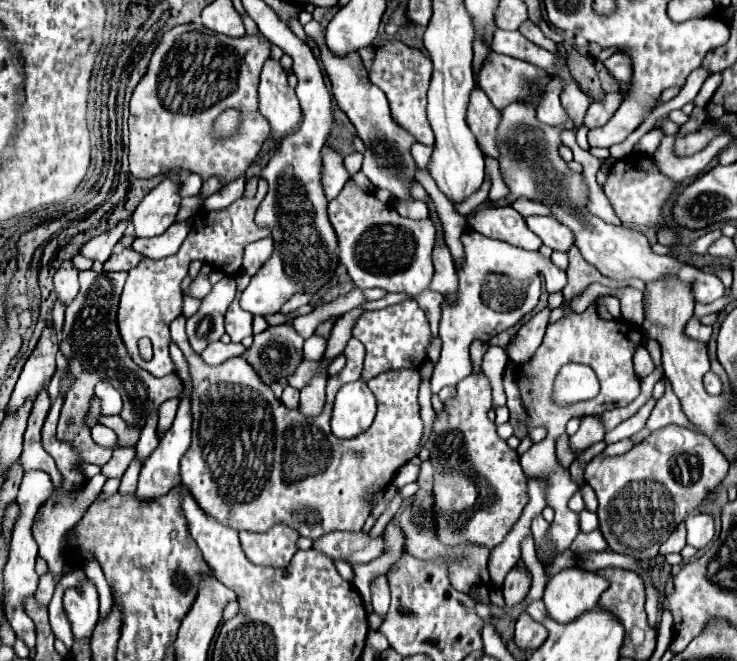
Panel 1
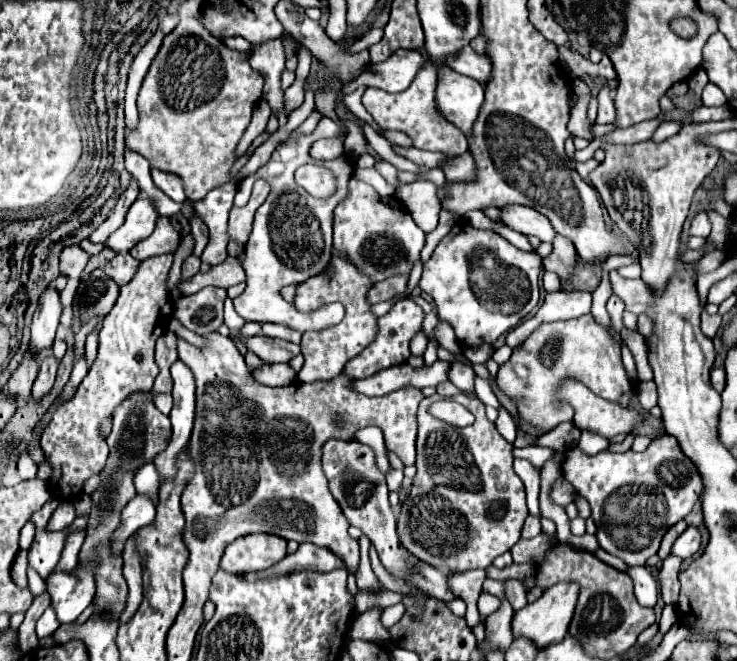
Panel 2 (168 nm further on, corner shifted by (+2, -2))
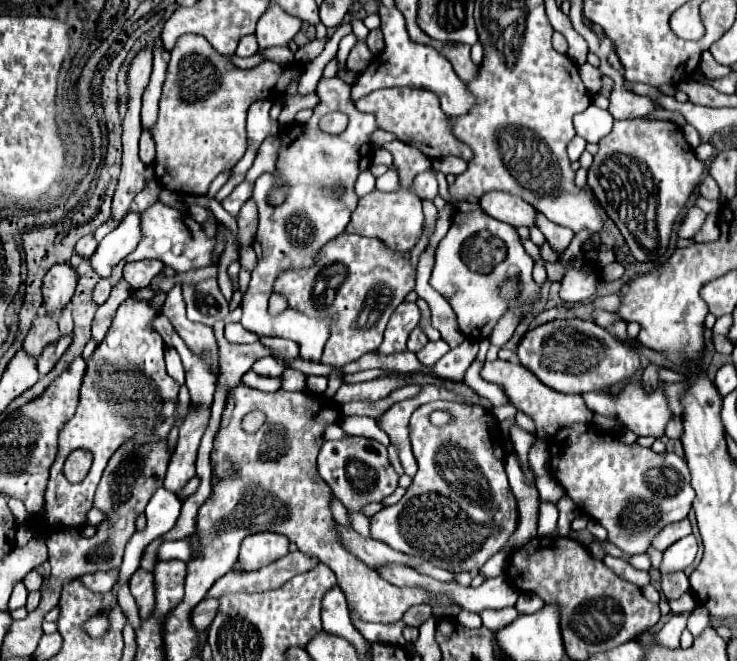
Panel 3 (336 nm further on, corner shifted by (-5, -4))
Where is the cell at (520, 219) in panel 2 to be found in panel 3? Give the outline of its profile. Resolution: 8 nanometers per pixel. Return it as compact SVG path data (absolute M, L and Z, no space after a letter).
M489 192L485 198L479 198L481 210L485 210L489 216L503 220L511 226L531 226L535 224L535 210L525 202L523 198L517 198L513 194L505 192Z

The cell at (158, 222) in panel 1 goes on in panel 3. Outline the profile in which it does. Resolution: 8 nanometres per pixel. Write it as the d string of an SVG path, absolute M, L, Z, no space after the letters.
M131 212L125 216L125 220L109 232L97 246L95 254L89 258L89 266L99 278L109 278L111 270L135 250L135 246L141 240L139 230L139 212Z

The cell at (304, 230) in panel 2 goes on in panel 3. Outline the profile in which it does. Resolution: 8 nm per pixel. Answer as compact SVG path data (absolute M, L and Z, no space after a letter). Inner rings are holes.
M337 76L321 78L315 92L319 96L319 104L313 108L313 116L309 118L309 122L298 125L293 123L288 130L286 126L281 132L283 146L279 148L279 156L277 156L279 178L271 174L261 174L255 182L253 200L257 202L259 208L259 228L255 234L253 250L257 254L257 268L251 274L251 284L243 298L243 318L241 318L245 330L257 336L277 336L297 342L299 356L309 362L321 362L323 342L327 342L329 338L329 326L333 318L324 312L309 317L290 308L279 316L269 316L267 300L273 292L275 278L283 270L311 266L323 244L327 244L337 234L341 234L349 224L349 216L357 208L357 200L359 200L355 196L353 186L357 176L371 165L373 149L369 144L369 138L379 128L373 114L365 114L355 108L355 104L349 98L349 86L341 78ZM335 110L349 116L349 126L339 136L323 134L317 122L323 114ZM279 182L289 184L289 194L283 206L273 208L267 204L267 196L269 190Z

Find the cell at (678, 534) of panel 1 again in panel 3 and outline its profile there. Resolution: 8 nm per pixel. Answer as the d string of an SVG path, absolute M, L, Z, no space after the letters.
M681 520L681 522L673 522L669 526L665 526L665 530L661 530L661 534L657 534L657 538L653 538L653 546L663 552L667 550L671 544L675 544L677 540L681 540L683 536L691 534L691 524L689 520Z

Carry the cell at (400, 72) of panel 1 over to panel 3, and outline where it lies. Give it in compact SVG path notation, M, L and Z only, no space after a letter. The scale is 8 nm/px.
M385 88L377 90L355 104L361 112L369 112L377 116L377 122L383 130L393 132L401 142L419 148L427 158L443 158L443 156L459 156L463 160L471 160L473 152L469 146L459 142L449 130L447 116L439 106L439 98L429 90L417 88Z

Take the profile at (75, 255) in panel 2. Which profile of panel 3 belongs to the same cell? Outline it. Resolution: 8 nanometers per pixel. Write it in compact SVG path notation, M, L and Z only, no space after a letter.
M93 234L83 236L83 238L77 242L77 246L75 246L75 252L77 252L79 256L83 256L85 260L87 260L95 250L97 250L97 240L93 238Z

